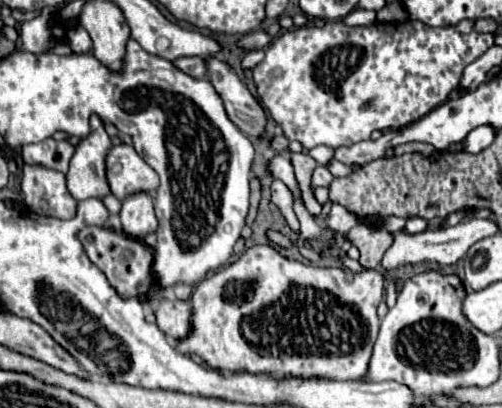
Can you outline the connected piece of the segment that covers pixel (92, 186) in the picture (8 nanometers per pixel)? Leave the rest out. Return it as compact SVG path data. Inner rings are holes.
M94 115L92 133L76 147L76 153L70 161L70 169L66 173L68 191L76 201L90 197L102 199L110 193L104 169L104 159L110 147L110 137L106 135L102 121Z

